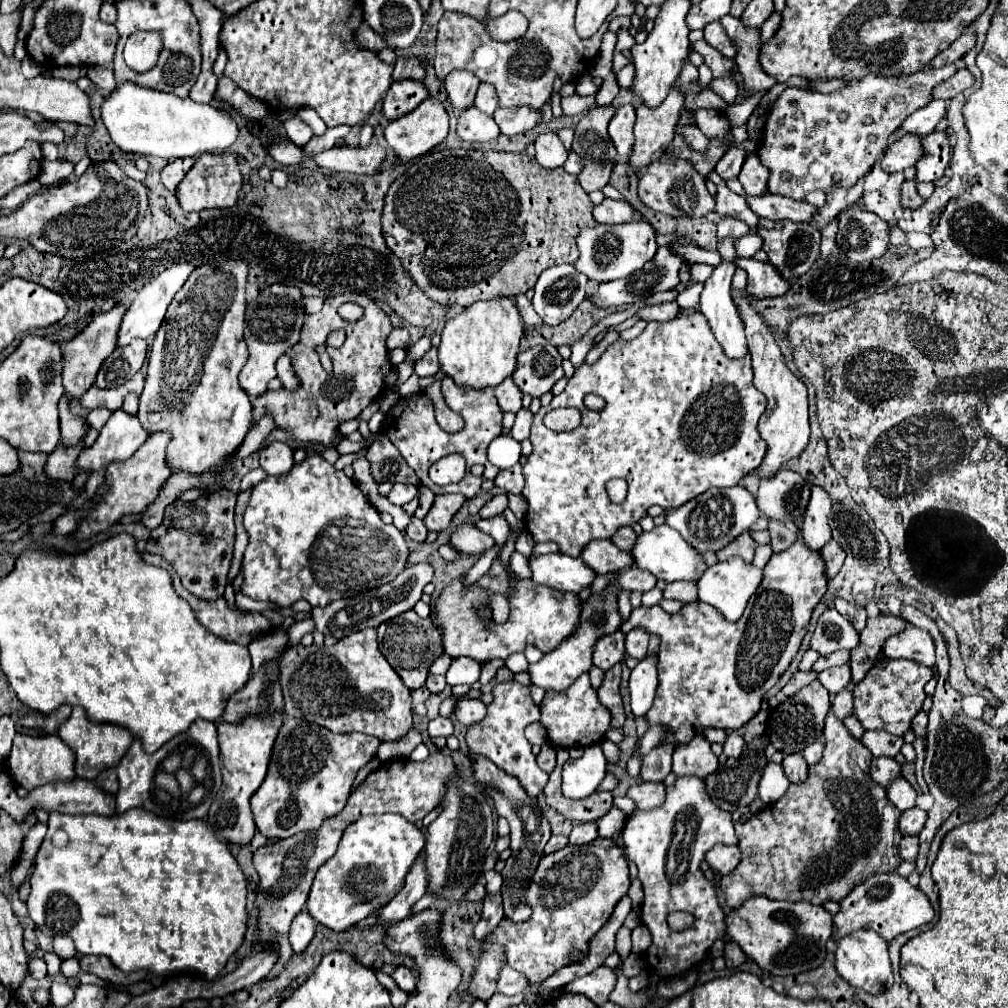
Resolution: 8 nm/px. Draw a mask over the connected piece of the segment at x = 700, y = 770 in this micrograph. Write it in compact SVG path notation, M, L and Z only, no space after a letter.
M693 739L687 743L687 747L679 747L679 751L673 751L673 773L677 777L697 777L705 779L711 775L717 767L717 757L711 751L709 741Z

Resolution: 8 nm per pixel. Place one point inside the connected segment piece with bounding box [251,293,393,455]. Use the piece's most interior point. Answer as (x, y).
(312, 413)

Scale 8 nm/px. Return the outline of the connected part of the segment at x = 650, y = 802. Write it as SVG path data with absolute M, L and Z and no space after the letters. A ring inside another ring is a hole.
M639 783L627 791L627 797L637 803L637 809L659 807L665 799L665 787L663 783Z

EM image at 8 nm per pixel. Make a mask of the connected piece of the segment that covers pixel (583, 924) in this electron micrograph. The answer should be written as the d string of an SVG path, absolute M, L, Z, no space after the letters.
M599 837L589 845L567 845L557 853L543 855L531 877L525 891L525 903L533 911L531 919L525 923L503 919L485 941L503 945L507 965L523 973L529 983L541 983L557 969L577 963L571 957L573 951L589 953L591 939L609 921L629 885L627 861L613 839Z

